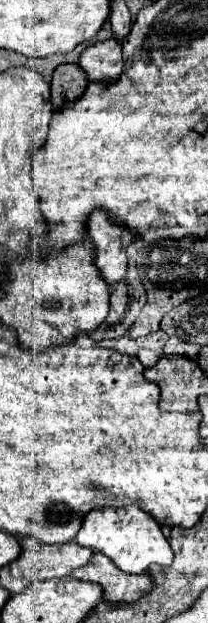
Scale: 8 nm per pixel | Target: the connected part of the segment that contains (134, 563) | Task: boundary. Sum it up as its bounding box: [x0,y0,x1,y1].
[77,505,173,573]

